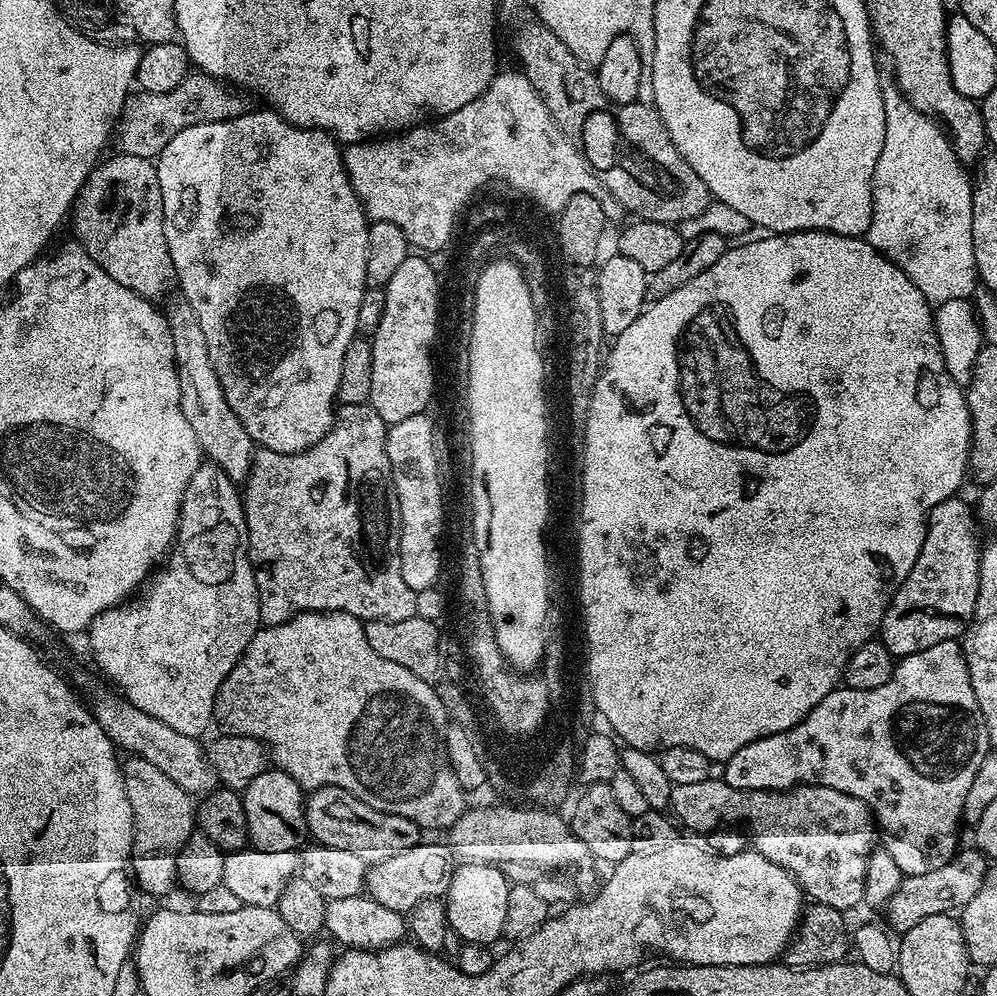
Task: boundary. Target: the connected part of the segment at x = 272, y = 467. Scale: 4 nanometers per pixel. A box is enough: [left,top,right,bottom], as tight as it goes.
[242,404,416,625]

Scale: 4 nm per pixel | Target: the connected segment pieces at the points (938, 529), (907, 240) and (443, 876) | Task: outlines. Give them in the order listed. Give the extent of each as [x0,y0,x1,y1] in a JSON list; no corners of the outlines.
[[878,498,981,657],[866,75,978,306],[367,842,458,914]]

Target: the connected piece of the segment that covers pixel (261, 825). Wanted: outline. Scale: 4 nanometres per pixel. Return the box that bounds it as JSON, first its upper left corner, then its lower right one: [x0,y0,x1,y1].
[242,770,308,852]

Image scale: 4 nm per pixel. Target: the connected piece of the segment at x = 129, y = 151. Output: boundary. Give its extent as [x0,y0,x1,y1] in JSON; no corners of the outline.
[114,71,246,160]

